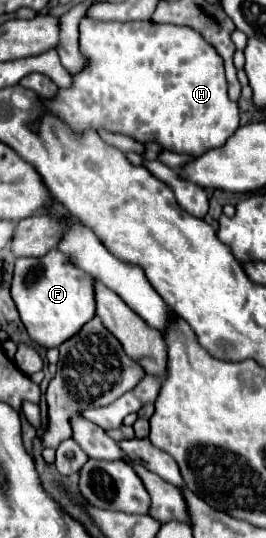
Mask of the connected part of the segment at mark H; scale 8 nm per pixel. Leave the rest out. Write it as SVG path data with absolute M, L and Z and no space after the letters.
M82 18L82 22L80 22L80 52L84 52L84 56L90 58L90 64L86 66L86 70L72 78L74 80L72 88L58 90L58 98L44 100L48 110L52 110L60 118L64 118L78 132L86 130L86 128L98 130L102 126L106 130L122 132L122 134L126 134L126 136L130 136L138 142L156 140L158 144L162 144L170 152L200 156L200 154L208 152L210 148L222 146L238 128L238 104L228 98L228 82L226 82L226 76L224 76L224 62L222 62L220 54L216 50L212 50L212 46L192 28L174 26L174 24L156 24L156 22L116 22L116 20L100 22L100 20L94 20L94 18Z

